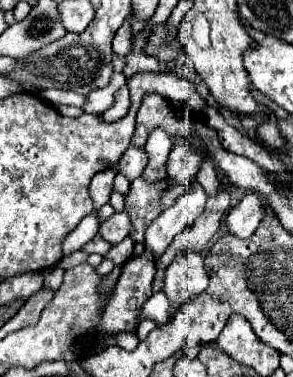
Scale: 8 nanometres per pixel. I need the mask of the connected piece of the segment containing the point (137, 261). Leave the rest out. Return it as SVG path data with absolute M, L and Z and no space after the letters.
M145 251L143 255L133 255L131 259L127 259L123 263L121 277L119 277L119 281L117 281L113 293L111 293L111 299L107 301L107 307L101 315L101 325L97 325L97 329L101 329L103 333L109 333L109 335L117 335L117 333L123 333L123 331L135 333L141 307L153 295L151 283L153 283L155 271L157 271L155 269L155 257L149 251Z

